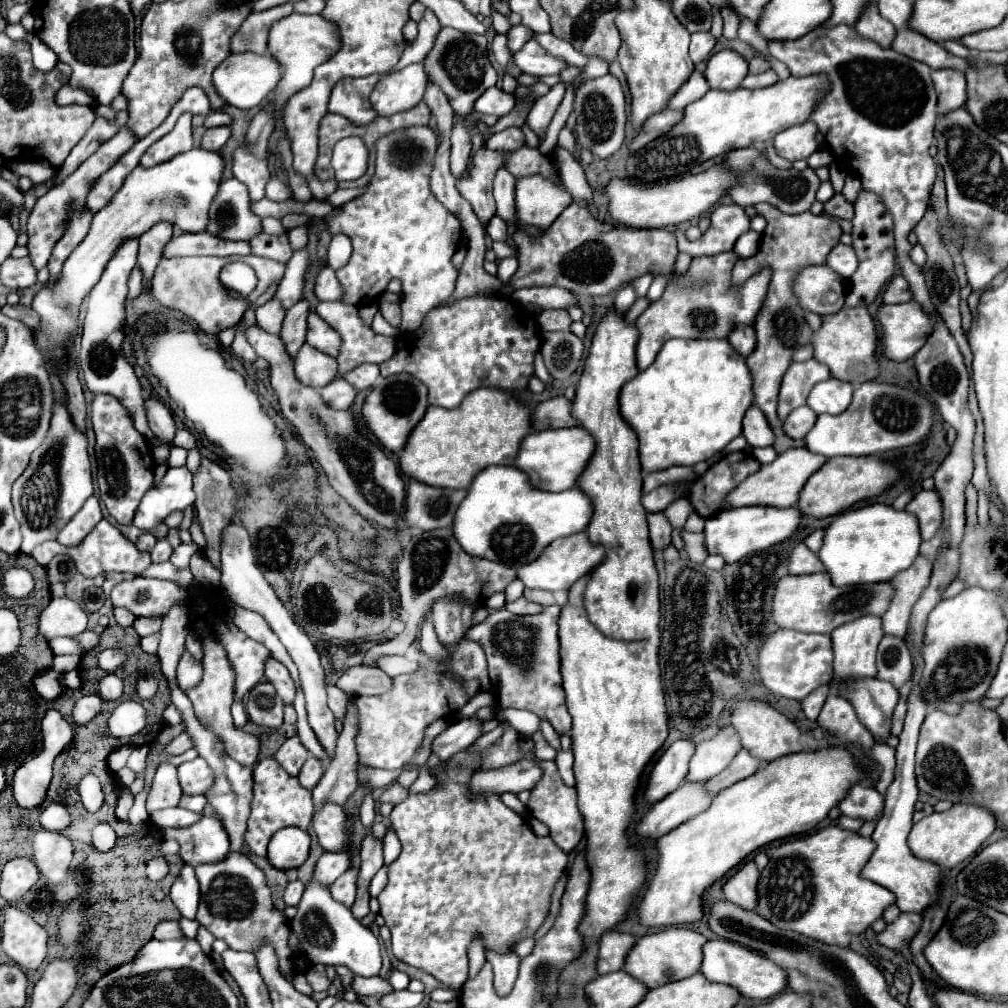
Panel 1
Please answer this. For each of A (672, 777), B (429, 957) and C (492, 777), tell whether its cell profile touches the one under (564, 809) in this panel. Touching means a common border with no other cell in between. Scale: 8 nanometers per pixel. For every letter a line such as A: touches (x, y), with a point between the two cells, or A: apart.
A: apart
B: touches (556, 844)
C: touches (541, 775)

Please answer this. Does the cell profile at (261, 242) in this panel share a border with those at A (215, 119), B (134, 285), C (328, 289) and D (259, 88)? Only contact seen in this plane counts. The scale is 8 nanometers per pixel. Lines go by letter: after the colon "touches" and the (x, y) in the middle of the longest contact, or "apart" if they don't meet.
A: apart
B: apart
C: apart
D: apart

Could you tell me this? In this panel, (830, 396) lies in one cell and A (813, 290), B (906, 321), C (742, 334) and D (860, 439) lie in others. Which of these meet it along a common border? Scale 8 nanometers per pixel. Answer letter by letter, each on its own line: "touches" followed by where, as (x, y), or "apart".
A: apart
B: apart
C: apart
D: touches (841, 411)

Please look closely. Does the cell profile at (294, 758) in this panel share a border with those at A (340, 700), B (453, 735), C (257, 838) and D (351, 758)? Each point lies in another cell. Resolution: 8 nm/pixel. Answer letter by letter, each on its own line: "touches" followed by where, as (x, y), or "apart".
A: apart
B: apart
C: touches (283, 767)
D: apart

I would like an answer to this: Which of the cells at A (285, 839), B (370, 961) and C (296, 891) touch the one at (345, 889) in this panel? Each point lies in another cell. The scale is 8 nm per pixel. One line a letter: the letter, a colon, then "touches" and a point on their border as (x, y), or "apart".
A: apart
B: touches (336, 900)
C: apart

